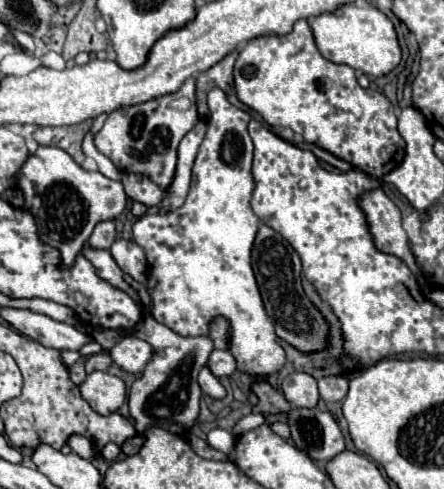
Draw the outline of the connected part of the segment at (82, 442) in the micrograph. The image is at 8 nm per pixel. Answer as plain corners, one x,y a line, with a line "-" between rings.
70,437
68,445
72,447
72,451
84,459
92,459
94,457
94,447
86,437

